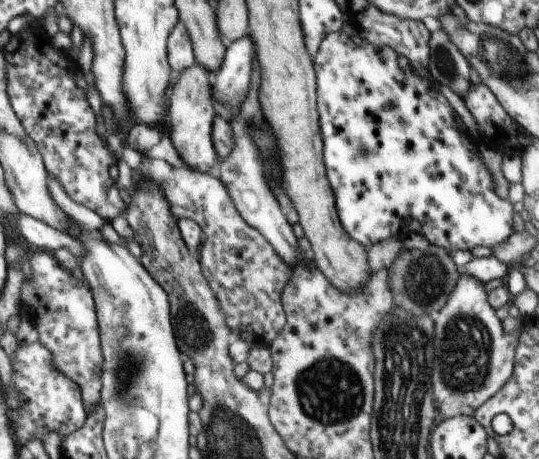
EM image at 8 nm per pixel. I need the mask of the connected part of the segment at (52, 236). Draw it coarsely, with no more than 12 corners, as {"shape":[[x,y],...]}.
{"shape":[[19,213],[22,240],[54,251],[64,247],[78,259],[88,250],[79,239]]}

